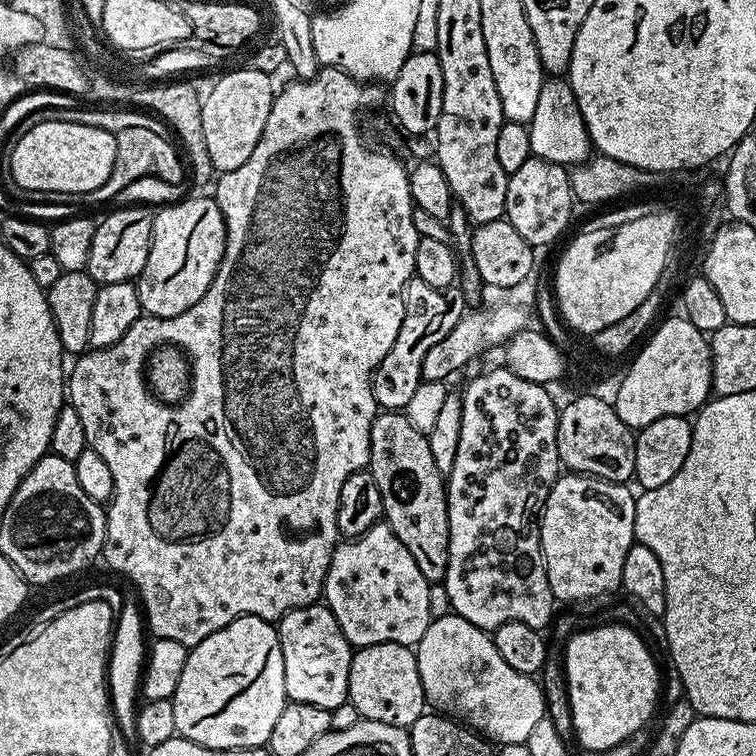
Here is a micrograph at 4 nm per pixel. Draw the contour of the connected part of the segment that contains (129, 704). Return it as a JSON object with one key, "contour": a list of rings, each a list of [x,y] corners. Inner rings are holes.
{"contour":[[[132,592],[126,595],[122,604],[122,608],[118,610],[116,623],[113,631],[112,646],[109,649],[109,661],[106,669],[106,683],[109,687],[109,699],[115,725],[117,726],[119,735],[120,732],[123,738],[130,744],[135,745],[138,742],[137,726],[136,726],[136,696],[138,698],[138,689],[143,673],[143,663],[146,659],[146,642],[142,640],[144,635],[144,619],[140,609],[139,597]]]}

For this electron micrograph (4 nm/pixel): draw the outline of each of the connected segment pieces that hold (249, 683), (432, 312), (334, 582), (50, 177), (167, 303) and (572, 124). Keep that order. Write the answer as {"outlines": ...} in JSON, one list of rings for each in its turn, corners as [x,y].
{"outlines":[[[[240,616],[190,649],[186,670],[182,670],[178,690],[174,690],[171,699],[177,733],[207,748],[265,747],[287,700],[280,633],[269,621],[257,616]]],[[[417,276],[406,282],[402,330],[398,330],[398,338],[394,338],[390,354],[380,360],[380,367],[372,377],[372,393],[381,409],[402,410],[408,405],[414,390],[418,390],[422,383],[422,366],[430,354],[430,346],[442,342],[442,338],[458,326],[465,311],[465,299],[455,287],[435,288]]],[[[381,522],[366,530],[366,534],[337,543],[324,579],[322,600],[334,614],[342,634],[353,649],[368,648],[372,644],[415,646],[434,619],[430,610],[428,586],[428,580],[422,578],[422,570],[418,570],[414,558],[410,558],[410,550],[406,550],[406,546],[398,542],[398,534],[394,534],[394,530],[390,530],[386,522]]],[[[55,118],[41,119],[33,128],[27,128],[15,137],[12,144],[12,173],[18,184],[26,190],[46,192],[48,190],[63,193],[92,192],[98,189],[114,170],[116,137],[111,132],[82,126],[78,122],[62,122]]],[[[189,195],[161,207],[152,217],[152,241],[146,266],[135,281],[141,309],[158,318],[174,318],[190,310],[210,290],[210,282],[214,282],[224,257],[227,237],[224,215],[211,195]]],[[[560,74],[547,77],[538,98],[538,110],[534,110],[532,123],[528,125],[530,150],[539,160],[549,160],[555,164],[575,166],[589,159],[593,151],[592,140],[588,137],[586,122],[576,105],[576,95],[572,85]]]]}

